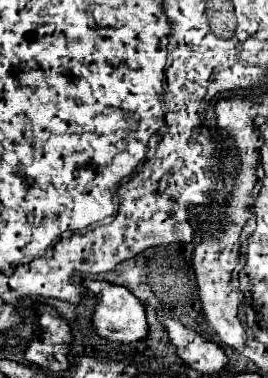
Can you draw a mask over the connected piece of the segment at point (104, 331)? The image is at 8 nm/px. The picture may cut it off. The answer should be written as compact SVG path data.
M83 281L83 287L91 291L97 299L97 305L91 313L91 325L97 331L99 337L105 337L109 341L117 343L131 343L137 339L143 339L147 335L147 321L145 321L145 309L137 297L121 285L113 285L107 281Z

